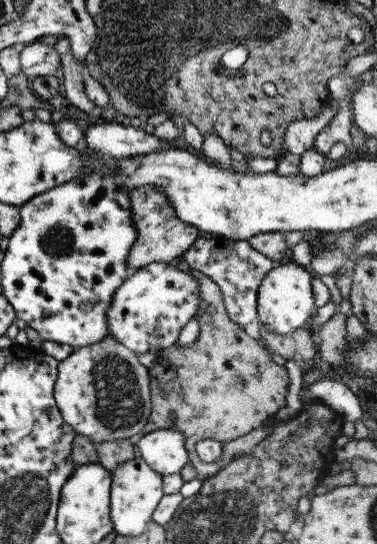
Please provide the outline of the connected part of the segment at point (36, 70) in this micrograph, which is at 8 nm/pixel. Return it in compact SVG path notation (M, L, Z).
M39 39L25 45L21 50L19 61L21 72L30 78L56 74L62 68L59 52Z

